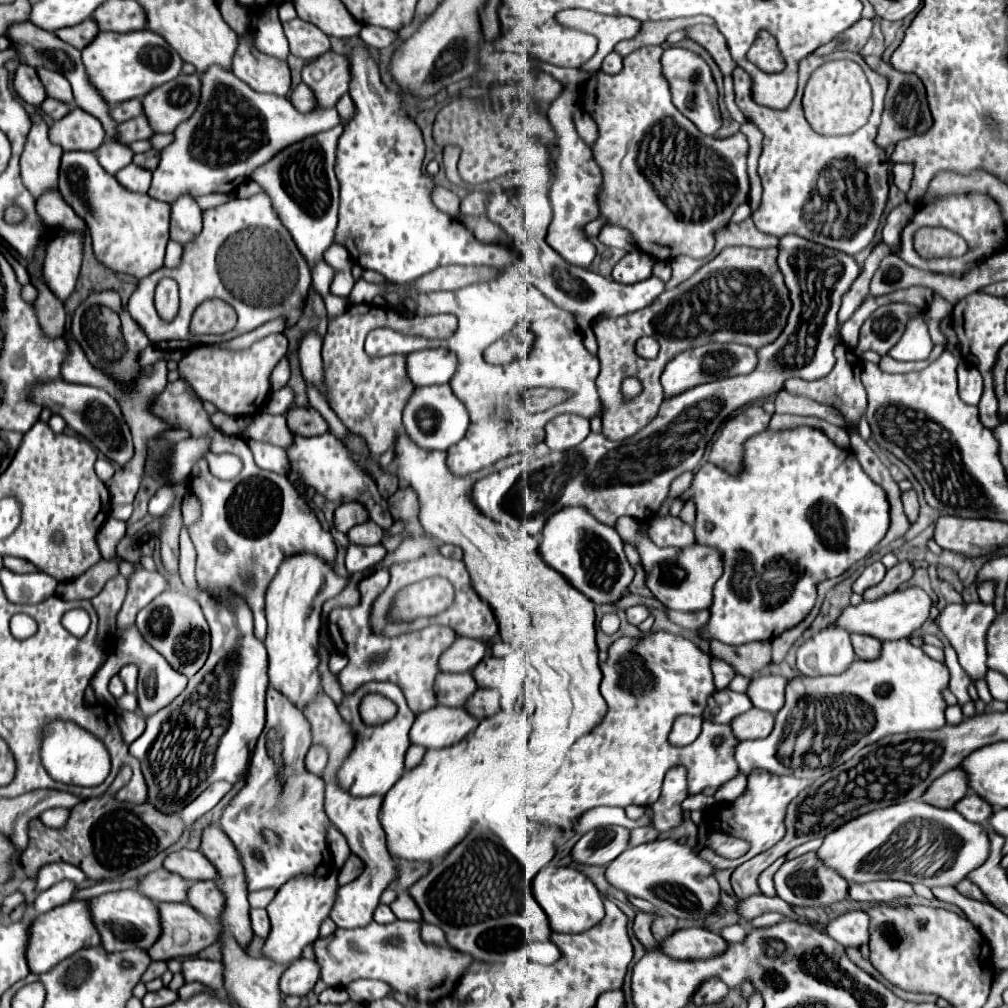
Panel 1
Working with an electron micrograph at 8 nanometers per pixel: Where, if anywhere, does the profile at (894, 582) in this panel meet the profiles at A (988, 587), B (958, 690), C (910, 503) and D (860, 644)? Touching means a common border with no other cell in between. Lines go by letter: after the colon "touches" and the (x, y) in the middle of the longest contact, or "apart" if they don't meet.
A: apart
B: apart
C: apart
D: apart

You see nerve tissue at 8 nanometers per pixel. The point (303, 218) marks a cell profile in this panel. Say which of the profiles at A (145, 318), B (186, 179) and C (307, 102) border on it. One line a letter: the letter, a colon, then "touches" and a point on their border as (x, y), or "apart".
A: touches (286, 228)
B: touches (293, 143)
C: apart

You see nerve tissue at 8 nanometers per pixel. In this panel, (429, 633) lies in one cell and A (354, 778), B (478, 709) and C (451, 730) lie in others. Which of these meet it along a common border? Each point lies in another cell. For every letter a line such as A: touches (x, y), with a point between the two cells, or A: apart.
A: touches (388, 682)
B: apart
C: touches (426, 709)

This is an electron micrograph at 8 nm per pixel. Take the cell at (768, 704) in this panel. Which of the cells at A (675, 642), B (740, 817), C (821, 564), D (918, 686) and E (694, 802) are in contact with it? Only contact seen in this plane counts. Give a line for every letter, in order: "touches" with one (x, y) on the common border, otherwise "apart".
A: apart
B: apart
C: apart
D: touches (784, 696)
E: apart

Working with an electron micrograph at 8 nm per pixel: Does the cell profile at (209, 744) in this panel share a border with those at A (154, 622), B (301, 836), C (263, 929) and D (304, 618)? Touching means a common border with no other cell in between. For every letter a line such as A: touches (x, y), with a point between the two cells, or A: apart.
A: touches (209, 633)
B: touches (260, 733)
C: apart
D: touches (267, 661)

